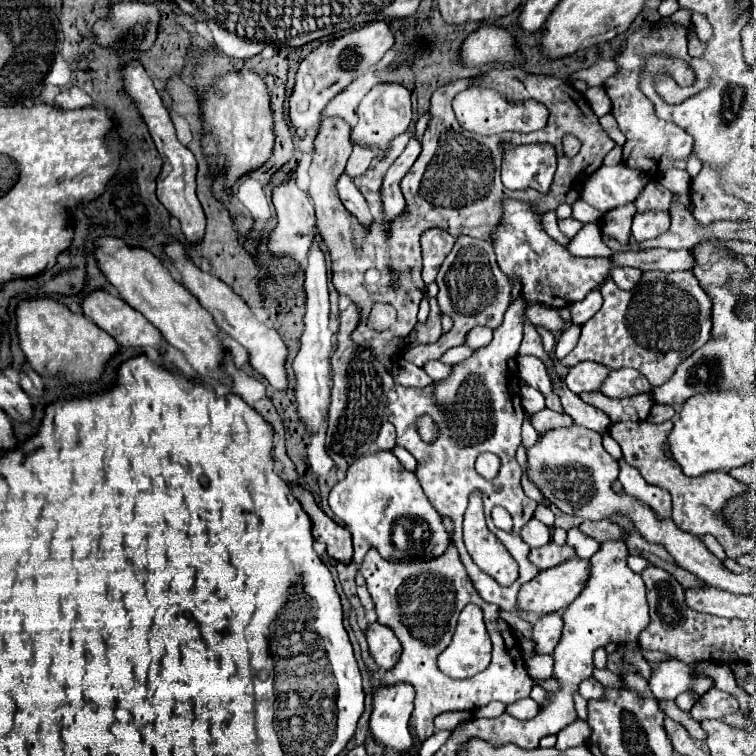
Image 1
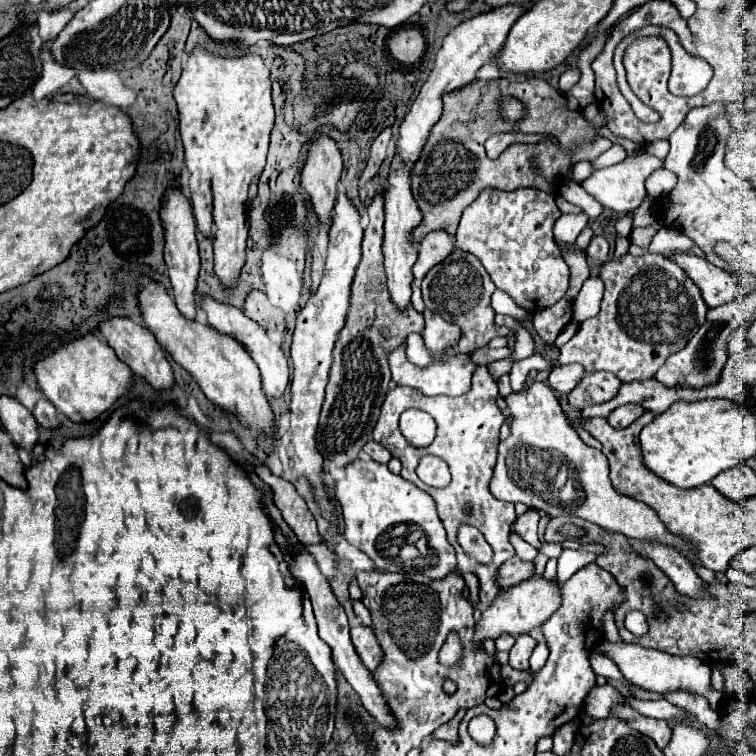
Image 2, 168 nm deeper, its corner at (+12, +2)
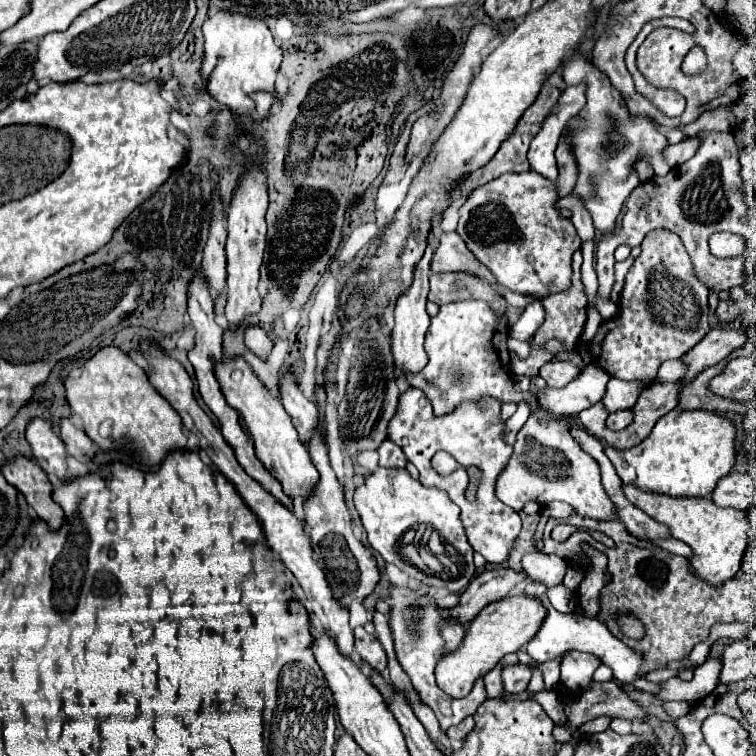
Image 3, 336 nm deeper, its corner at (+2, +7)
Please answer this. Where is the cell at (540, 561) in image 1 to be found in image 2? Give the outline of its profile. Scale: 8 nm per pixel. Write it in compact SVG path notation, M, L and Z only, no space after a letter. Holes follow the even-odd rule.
M512 556L510 560L506 560L502 564L502 568L498 570L498 582L502 588L520 584L520 582L528 580L530 576L534 576L534 562L520 560L518 556Z

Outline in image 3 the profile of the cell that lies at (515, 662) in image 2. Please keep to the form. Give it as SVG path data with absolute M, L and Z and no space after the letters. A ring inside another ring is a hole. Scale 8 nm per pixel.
M514 665L502 671L502 685L504 685L504 695L516 695L526 691L528 681L530 681L532 669L526 665Z

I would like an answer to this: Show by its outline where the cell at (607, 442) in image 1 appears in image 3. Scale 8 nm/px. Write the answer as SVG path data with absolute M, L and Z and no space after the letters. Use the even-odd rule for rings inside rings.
M674 409L654 425L652 433L640 445L630 449L614 449L608 446L605 447L604 452L616 467L624 485L636 485L644 493L658 493L668 497L706 497L714 491L718 479L726 477L732 471L736 463L734 441L736 441L734 425L728 419L720 417L718 413Z

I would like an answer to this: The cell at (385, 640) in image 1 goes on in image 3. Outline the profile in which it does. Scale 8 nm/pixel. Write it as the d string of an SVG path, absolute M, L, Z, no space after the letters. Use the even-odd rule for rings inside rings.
M364 627L354 629L354 647L356 653L370 665L374 671L382 673L386 669L386 653L378 639L374 639L370 633L364 631Z

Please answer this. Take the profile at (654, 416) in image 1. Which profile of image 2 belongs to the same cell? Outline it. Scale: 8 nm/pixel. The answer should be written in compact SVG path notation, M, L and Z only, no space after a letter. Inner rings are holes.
M628 404L628 406L620 406L616 408L610 416L608 416L608 422L614 426L614 428L626 428L630 426L636 418L640 418L640 414L644 414L646 410L642 406L636 406L636 404Z

